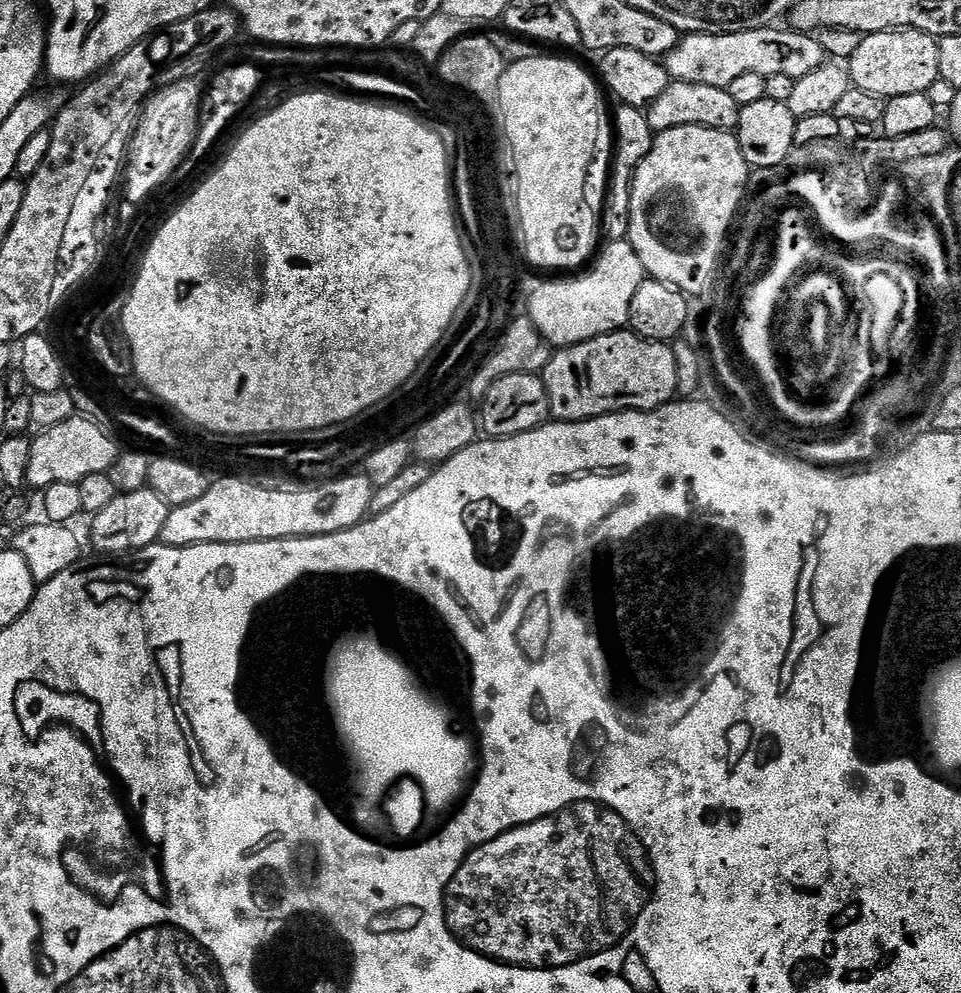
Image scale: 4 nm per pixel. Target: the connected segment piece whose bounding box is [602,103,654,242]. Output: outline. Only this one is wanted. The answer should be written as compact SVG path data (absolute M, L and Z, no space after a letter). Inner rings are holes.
M617 103L610 119L614 129L614 159L610 164L610 183L602 213L602 236L605 241L627 240L630 226L630 194L636 167L650 154L654 133L644 108Z

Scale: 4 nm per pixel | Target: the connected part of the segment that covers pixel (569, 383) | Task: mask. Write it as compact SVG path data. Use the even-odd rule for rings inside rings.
M631 330L611 332L553 351L542 379L550 413L560 422L590 420L610 412L661 408L678 392L678 366L671 347L659 340L643 340Z

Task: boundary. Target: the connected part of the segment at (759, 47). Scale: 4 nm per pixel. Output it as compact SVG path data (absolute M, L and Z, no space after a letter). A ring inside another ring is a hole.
M780 26L755 28L745 32L693 32L681 35L678 46L662 57L669 81L694 82L702 86L726 88L742 74L773 76L786 74L786 78L802 78L810 70L826 63L819 39L806 32L785 30Z

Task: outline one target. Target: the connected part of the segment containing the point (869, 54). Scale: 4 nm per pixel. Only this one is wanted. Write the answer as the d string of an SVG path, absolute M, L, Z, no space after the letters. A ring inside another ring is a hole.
M918 30L879 32L865 36L861 39L858 50L854 50L854 54L846 62L851 87L885 98L927 92L940 79L939 45L936 37L922 34Z

